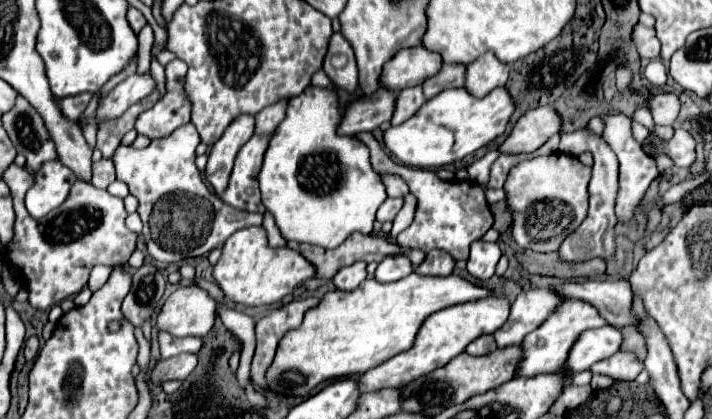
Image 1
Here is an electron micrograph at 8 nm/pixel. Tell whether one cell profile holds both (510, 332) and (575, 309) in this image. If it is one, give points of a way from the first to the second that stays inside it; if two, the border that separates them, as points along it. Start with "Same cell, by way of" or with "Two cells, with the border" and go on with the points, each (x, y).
Two cells, with the border (521, 344), (530, 332), (539, 328), (552, 314), (559, 311), (559, 307), (567, 303), (567, 299)

